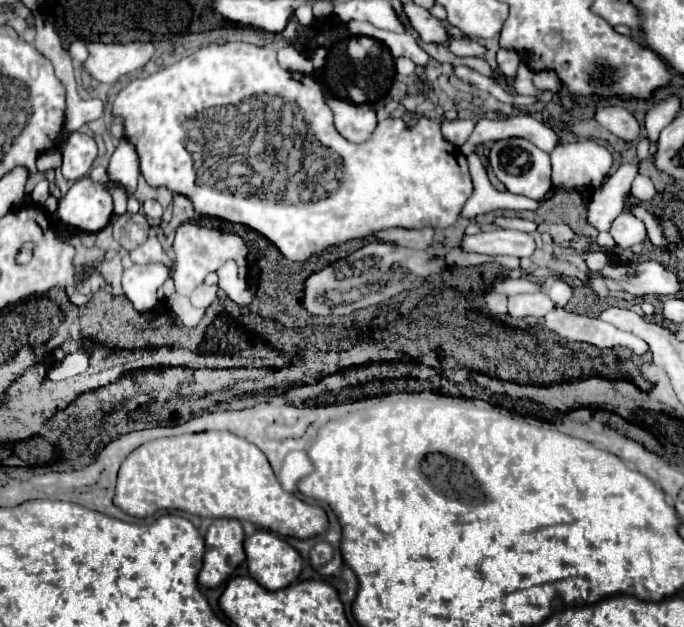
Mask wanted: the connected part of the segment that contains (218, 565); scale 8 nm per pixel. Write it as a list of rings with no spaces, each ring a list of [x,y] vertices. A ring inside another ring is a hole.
[[[215,519],[205,533],[203,567],[197,575],[201,587],[219,587],[245,561],[245,533],[237,519]]]

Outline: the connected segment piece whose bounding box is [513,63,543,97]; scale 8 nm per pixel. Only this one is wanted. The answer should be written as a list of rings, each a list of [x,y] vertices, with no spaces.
[[[519,65],[519,71],[517,71],[517,77],[513,79],[513,87],[519,95],[531,95],[531,97],[539,97],[543,95],[543,91],[539,91],[533,83],[531,83],[531,71],[527,65]]]

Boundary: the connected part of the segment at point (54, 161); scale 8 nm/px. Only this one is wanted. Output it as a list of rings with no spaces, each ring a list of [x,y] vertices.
[[[39,155],[37,157],[37,171],[49,171],[49,169],[57,169],[61,165],[61,155]]]

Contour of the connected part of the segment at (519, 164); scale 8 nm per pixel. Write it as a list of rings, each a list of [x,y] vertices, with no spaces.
[[[513,137],[513,139],[505,139],[505,141],[493,143],[489,163],[491,163],[491,169],[493,169],[495,177],[511,193],[533,197],[533,199],[541,199],[551,187],[551,161],[549,161],[549,155],[543,153],[541,149],[537,149],[527,139]]]

